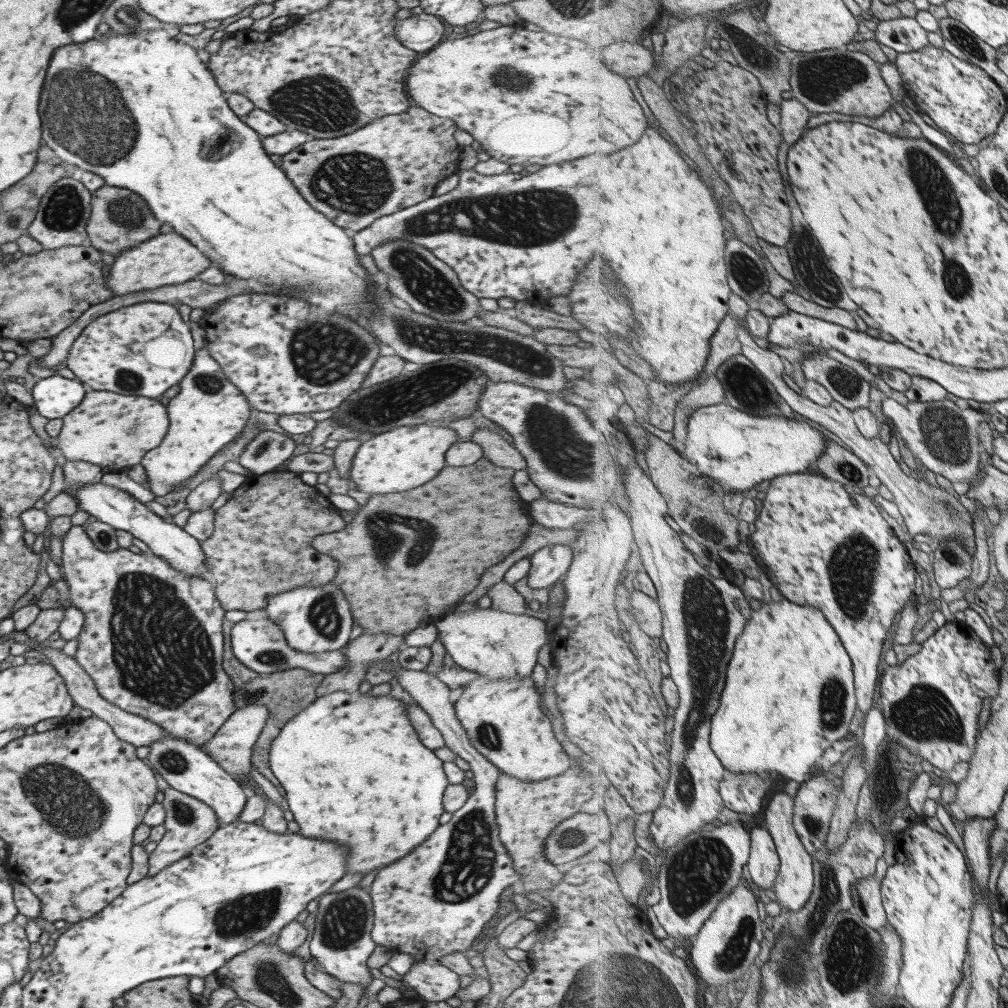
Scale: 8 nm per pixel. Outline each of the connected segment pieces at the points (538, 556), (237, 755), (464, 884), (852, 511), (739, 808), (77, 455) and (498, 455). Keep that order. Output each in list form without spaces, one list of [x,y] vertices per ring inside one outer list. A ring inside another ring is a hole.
[[[553,544],[536,550],[528,559],[530,568],[526,583],[529,588],[538,590],[550,588],[564,577],[571,564],[572,552],[569,545]]]
[[[248,704],[243,708],[235,709],[215,731],[209,740],[202,744],[202,750],[208,754],[214,762],[239,782],[242,778],[252,780],[249,775],[250,756],[258,734],[263,730],[268,710],[264,704]]]
[[[402,668],[396,672],[395,680],[428,714],[431,724],[441,733],[444,746],[466,760],[473,773],[473,792],[461,808],[452,812],[447,823],[438,825],[413,854],[379,869],[367,889],[372,902],[370,937],[373,942],[409,954],[413,961],[401,982],[411,987],[421,1000],[439,1002],[459,992],[461,977],[438,960],[446,954],[471,948],[481,937],[481,928],[497,912],[497,897],[507,886],[513,886],[518,874],[498,839],[494,819],[498,769],[469,744],[449,701],[450,689],[423,670]]]
[[[808,472],[771,479],[759,517],[753,524],[749,546],[759,567],[787,599],[801,606],[818,608],[832,623],[852,658],[858,705],[863,713],[867,713],[875,704],[875,688],[881,676],[879,652],[883,656],[885,646],[883,640],[887,640],[895,624],[895,616],[907,606],[911,592],[915,592],[919,568],[915,568],[905,544],[881,516],[875,502],[867,496],[851,496],[845,487],[824,475]]]
[[[727,770],[721,781],[721,796],[726,807],[741,814],[754,815],[761,812],[763,800],[767,796],[767,786],[771,788],[771,772],[731,772]]]
[[[86,389],[81,402],[62,416],[59,434],[52,438],[52,448],[58,448],[65,460],[82,460],[107,470],[126,470],[140,462],[143,455],[155,448],[164,437],[168,427],[166,408],[157,400],[143,398],[143,396],[121,396],[105,390],[91,392]]]
[[[485,427],[477,428],[470,441],[481,447],[482,457],[486,458],[491,464],[502,466],[502,468],[512,468],[514,471],[525,469],[526,464],[523,457],[520,456],[513,445],[510,446],[497,433],[493,433]]]

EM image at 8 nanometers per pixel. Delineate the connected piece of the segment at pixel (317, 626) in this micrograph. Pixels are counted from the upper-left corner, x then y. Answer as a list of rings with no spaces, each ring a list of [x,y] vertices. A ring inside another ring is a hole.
[[[328,582],[321,586],[299,586],[268,598],[267,618],[283,631],[287,646],[305,654],[341,649],[348,642],[353,624],[343,593]]]

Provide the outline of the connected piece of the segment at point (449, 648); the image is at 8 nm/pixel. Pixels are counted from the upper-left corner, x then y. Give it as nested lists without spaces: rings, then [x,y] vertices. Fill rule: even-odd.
[[[476,607],[469,612],[447,612],[434,621],[434,626],[436,639],[444,644],[446,653],[458,667],[491,680],[499,680],[531,674],[537,651],[549,642],[543,617],[524,611],[501,612],[491,607]]]

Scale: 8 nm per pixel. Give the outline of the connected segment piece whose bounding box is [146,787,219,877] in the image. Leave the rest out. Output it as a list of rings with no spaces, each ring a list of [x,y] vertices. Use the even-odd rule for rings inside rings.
[[[171,787],[165,788],[162,793],[163,800],[160,803],[164,810],[162,822],[164,833],[160,840],[156,842],[155,849],[148,854],[147,877],[157,874],[159,870],[169,866],[172,862],[178,861],[188,853],[189,849],[205,842],[205,839],[209,838],[213,831],[219,828],[213,809],[209,808],[204,802],[191,798],[178,790],[173,790]]]

